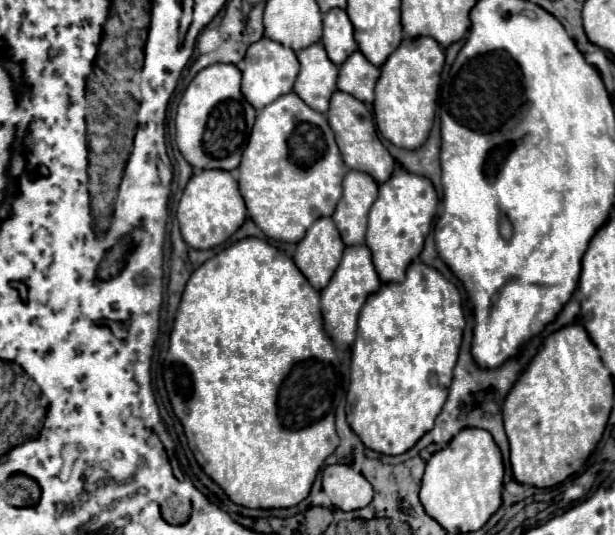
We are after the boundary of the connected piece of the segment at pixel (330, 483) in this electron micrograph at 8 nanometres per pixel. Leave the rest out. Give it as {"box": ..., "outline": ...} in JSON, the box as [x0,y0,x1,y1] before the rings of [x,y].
{"box":[322,465,372,511],"outline":[[[328,465],[322,471],[322,489],[342,511],[354,511],[372,501],[372,485],[350,465]]]}

